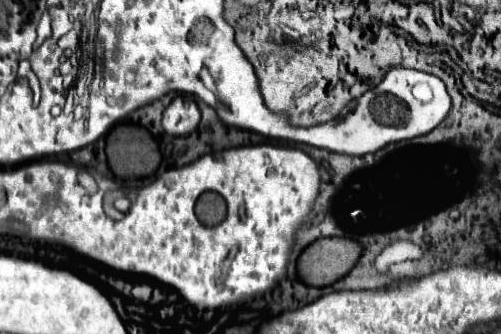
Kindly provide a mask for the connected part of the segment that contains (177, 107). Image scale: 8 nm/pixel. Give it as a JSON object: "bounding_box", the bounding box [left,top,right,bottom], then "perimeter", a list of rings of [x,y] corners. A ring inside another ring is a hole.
{"bounding_box":[162,97,201,136],"perimeter":[[[175,97],[163,113],[162,126],[168,135],[186,136],[197,129],[199,121],[201,121],[201,111],[195,99]]]}

